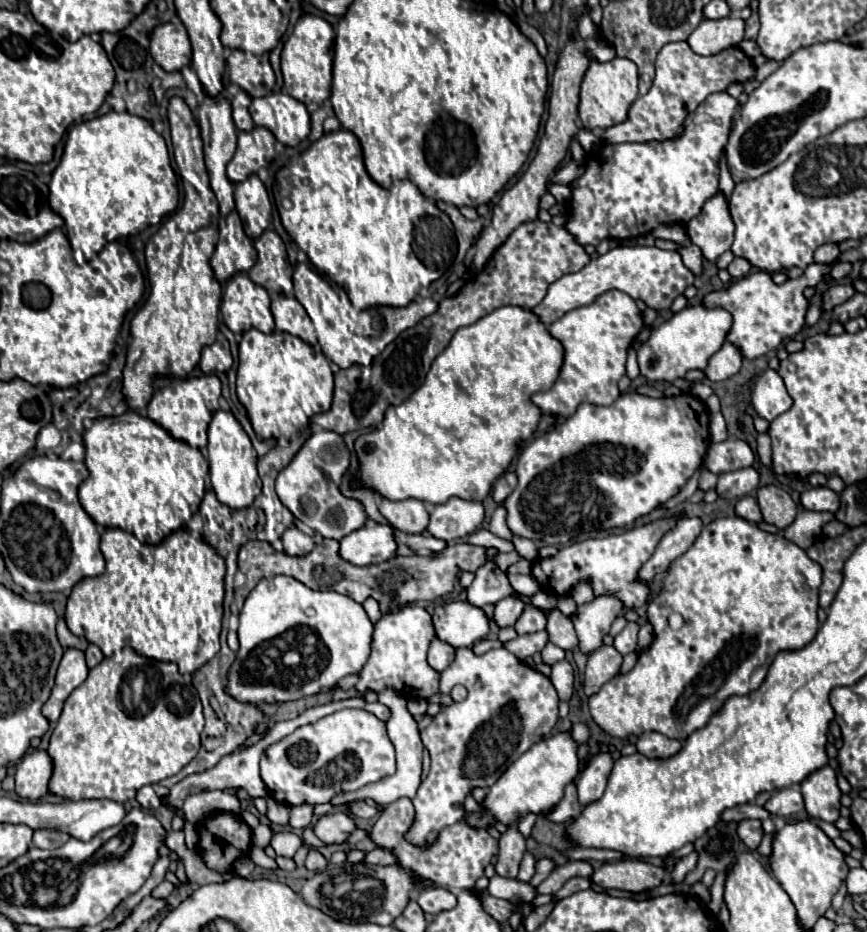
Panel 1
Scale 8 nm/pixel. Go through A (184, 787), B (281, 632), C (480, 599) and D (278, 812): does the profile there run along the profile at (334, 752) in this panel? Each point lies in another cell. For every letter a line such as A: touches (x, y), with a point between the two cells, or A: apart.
A: touches (287, 736)
B: apart
C: apart
D: touches (278, 802)

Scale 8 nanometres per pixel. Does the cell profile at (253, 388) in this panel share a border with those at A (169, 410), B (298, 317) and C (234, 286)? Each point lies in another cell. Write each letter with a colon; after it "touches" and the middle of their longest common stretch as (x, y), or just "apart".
A: apart
B: touches (297, 336)
C: touches (258, 330)

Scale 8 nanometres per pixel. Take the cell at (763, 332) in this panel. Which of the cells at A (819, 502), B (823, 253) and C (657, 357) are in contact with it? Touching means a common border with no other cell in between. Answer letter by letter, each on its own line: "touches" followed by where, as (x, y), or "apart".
A: apart
B: touches (822, 263)
C: touches (727, 311)

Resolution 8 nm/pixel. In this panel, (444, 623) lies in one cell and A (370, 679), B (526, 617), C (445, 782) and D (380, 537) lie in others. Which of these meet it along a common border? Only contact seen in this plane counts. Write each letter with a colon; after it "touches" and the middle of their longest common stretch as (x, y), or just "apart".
A: touches (433, 626)
B: apart
C: touches (464, 647)
D: apart

